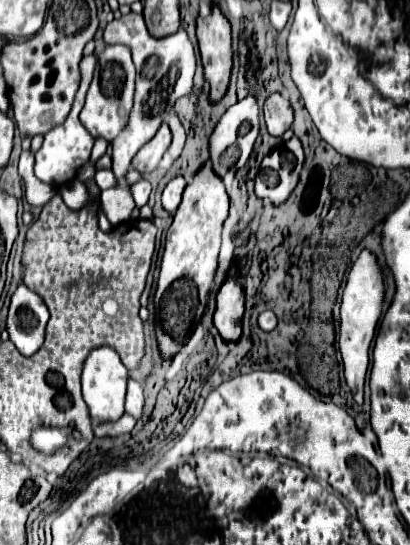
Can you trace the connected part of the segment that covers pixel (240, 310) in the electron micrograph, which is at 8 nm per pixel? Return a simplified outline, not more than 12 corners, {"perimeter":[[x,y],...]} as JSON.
{"perimeter":[[234,277],[218,291],[214,325],[226,343],[242,337],[244,291]]}

